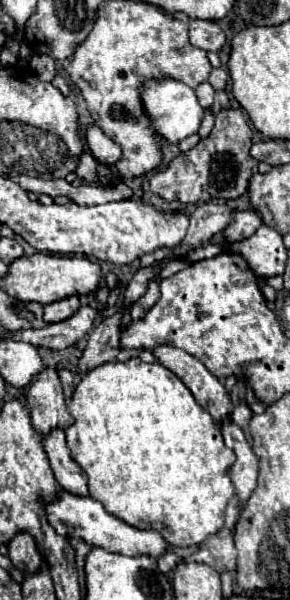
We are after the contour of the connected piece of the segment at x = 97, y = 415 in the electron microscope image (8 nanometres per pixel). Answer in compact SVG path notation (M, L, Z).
M139 357L123 363L103 363L79 381L67 409L75 419L65 429L71 457L89 477L89 497L101 501L109 513L139 529L159 529L173 547L201 545L207 535L223 527L227 501L235 493L229 479L235 453L223 443L211 415L199 407L173 371L161 363L145 363Z

